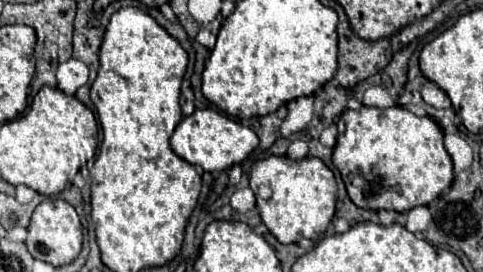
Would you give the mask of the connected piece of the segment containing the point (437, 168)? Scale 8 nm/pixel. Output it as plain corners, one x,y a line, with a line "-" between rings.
400,106
346,110
338,120
338,140
332,154
334,166
340,170
350,200
366,210
394,210
406,212
416,206
436,200
454,180
452,158
444,148
442,130
430,116
416,116

